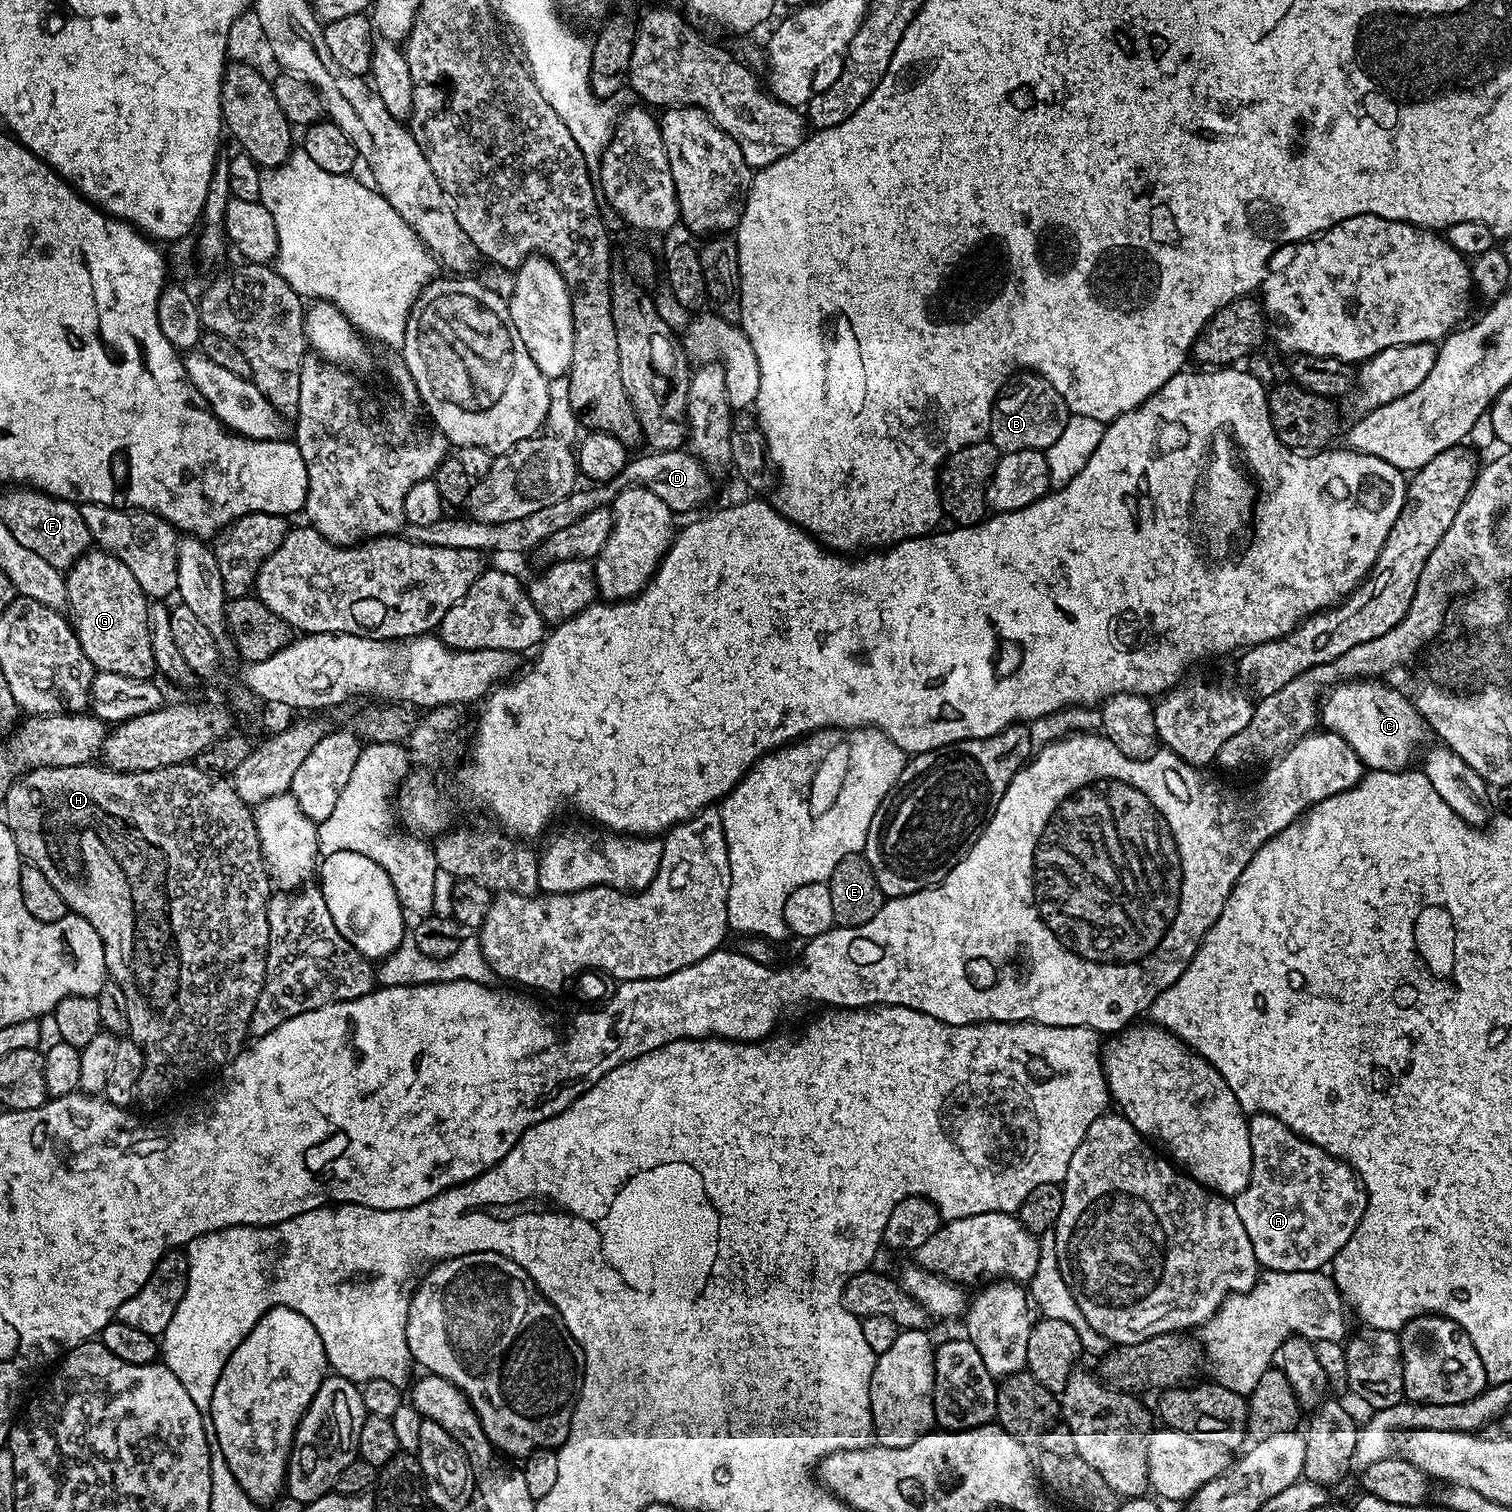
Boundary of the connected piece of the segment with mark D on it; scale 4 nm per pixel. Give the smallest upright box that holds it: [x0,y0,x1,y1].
[400,449,712,554]

